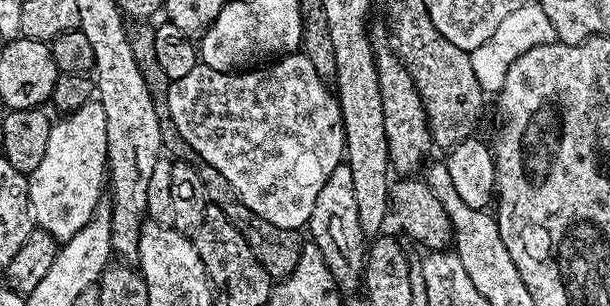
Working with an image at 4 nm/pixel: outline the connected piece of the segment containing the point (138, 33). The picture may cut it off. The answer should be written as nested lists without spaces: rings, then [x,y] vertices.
[[[132,23],[128,25],[130,52],[134,55],[134,63],[138,63],[138,71],[142,71],[142,80],[146,82],[146,91],[150,91],[150,95],[154,99],[154,111],[158,115],[163,148],[167,152],[169,149],[173,153],[173,155],[171,154],[173,158],[195,163],[198,175],[206,187],[208,203],[218,207],[218,211],[222,211],[222,215],[226,215],[226,219],[230,219],[230,223],[234,223],[234,227],[240,232],[242,239],[246,239],[250,251],[254,251],[254,259],[258,259],[258,263],[262,263],[262,267],[272,278],[288,277],[290,271],[294,271],[294,266],[298,263],[298,255],[304,250],[306,244],[305,238],[300,238],[301,230],[278,227],[275,223],[270,223],[270,219],[262,219],[262,215],[250,211],[250,207],[246,207],[246,203],[242,203],[238,191],[234,191],[234,187],[230,187],[230,179],[226,179],[226,175],[222,175],[222,171],[218,171],[218,167],[210,167],[210,163],[201,161],[198,151],[194,151],[194,147],[190,147],[190,143],[186,143],[186,139],[182,139],[182,135],[178,135],[178,127],[174,127],[174,119],[170,119],[170,107],[168,106],[170,82],[166,71],[162,71],[162,67],[158,63],[158,55],[154,48],[155,34],[156,30],[151,24]]]

